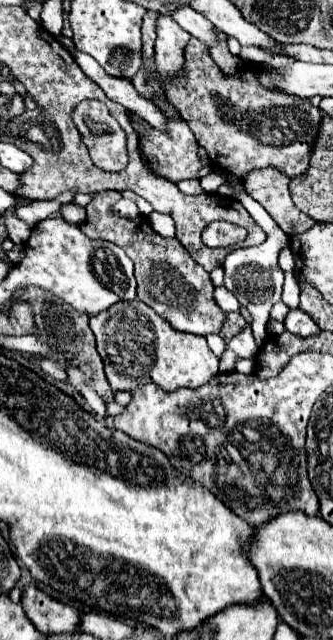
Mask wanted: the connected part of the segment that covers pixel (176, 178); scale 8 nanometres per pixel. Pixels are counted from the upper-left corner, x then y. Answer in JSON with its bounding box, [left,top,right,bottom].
[141,119,215,183]

